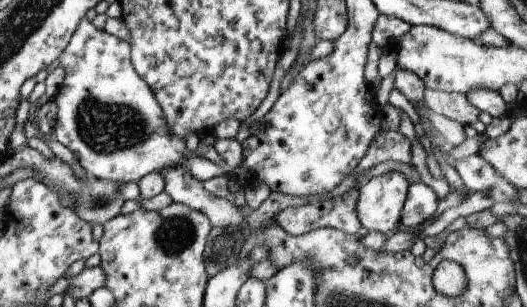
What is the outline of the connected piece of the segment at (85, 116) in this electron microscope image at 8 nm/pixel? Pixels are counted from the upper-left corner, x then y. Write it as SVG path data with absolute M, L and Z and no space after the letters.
M84 16L78 21L68 44L58 57L58 62L65 75L53 97L57 110L53 139L72 152L86 176L120 183L137 182L149 172L182 167L197 181L204 182L234 170L223 171L218 164L197 156L196 152L189 152L185 138L175 137L167 129L161 106L154 98L152 89L136 74L132 66L127 41L110 36L104 30L97 30Z

